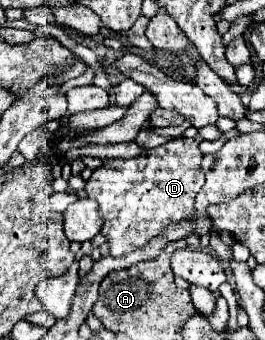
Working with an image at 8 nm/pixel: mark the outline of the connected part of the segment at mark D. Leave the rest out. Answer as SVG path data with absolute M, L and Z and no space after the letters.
M175 138L129 160L103 160L103 164L93 170L85 192L101 206L105 220L101 234L109 238L111 256L123 256L135 248L143 248L143 244L163 232L167 224L195 216L195 196L205 184L199 168L201 158L203 154L193 138Z

